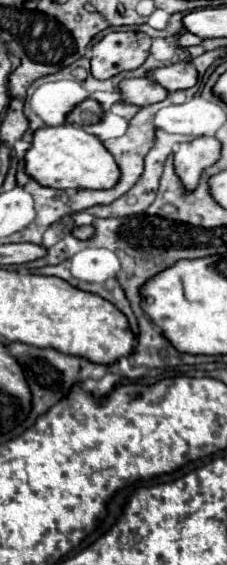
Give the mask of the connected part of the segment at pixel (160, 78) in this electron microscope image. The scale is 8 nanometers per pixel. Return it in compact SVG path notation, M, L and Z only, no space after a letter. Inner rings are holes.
M176 62L176 64L168 64L148 72L148 78L156 80L168 92L176 92L176 90L194 88L198 84L200 72L190 62Z

